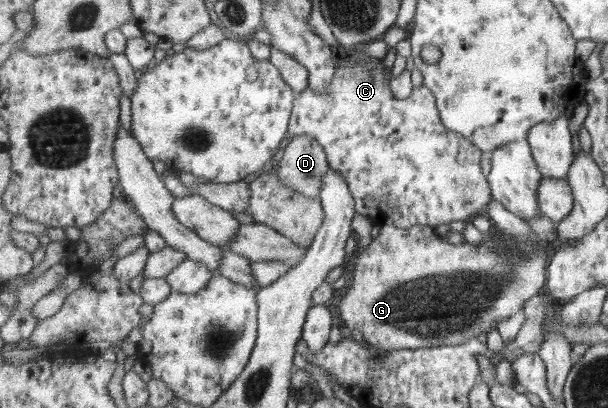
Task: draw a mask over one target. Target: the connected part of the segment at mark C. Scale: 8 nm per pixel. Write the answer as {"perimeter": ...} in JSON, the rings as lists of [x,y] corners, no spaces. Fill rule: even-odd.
{"perimeter":[[[341,55],[340,63],[336,67],[336,73],[332,80],[331,86],[328,86],[327,92],[317,92],[314,89],[307,87],[303,92],[299,92],[295,97],[294,110],[290,118],[290,134],[292,138],[297,135],[310,134],[314,136],[319,143],[326,149],[330,167],[333,167],[335,172],[341,172],[343,178],[347,182],[347,186],[351,190],[351,194],[355,197],[355,212],[356,214],[367,214],[369,220],[374,225],[378,226],[395,226],[397,228],[412,228],[418,225],[426,225],[433,228],[438,228],[440,225],[451,224],[451,222],[470,222],[477,216],[486,215],[490,206],[492,189],[488,176],[481,172],[481,160],[483,160],[483,152],[479,146],[475,146],[467,137],[464,137],[458,132],[452,131],[443,124],[440,110],[436,101],[435,93],[427,86],[419,86],[409,99],[397,100],[394,97],[390,87],[391,73],[385,73],[385,66],[381,65],[382,59],[379,59],[379,64],[375,69],[369,71],[367,67],[363,67],[363,62],[367,60],[349,60],[348,57]]]}

